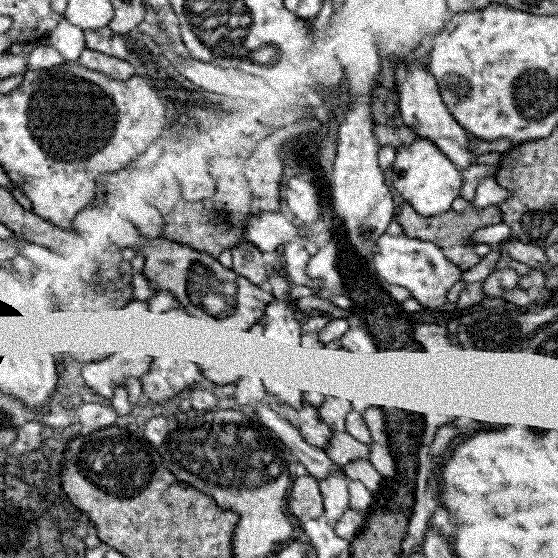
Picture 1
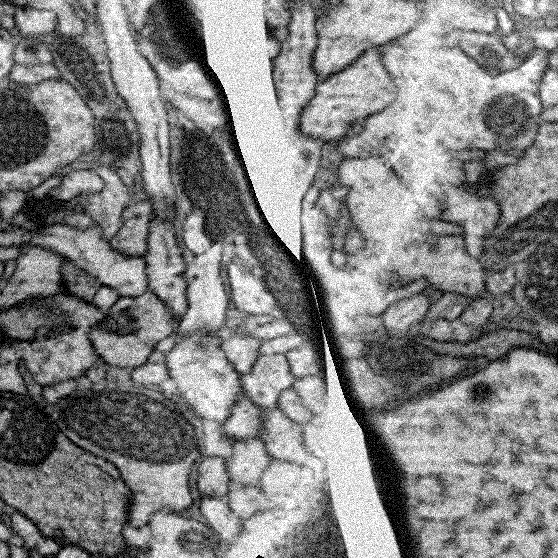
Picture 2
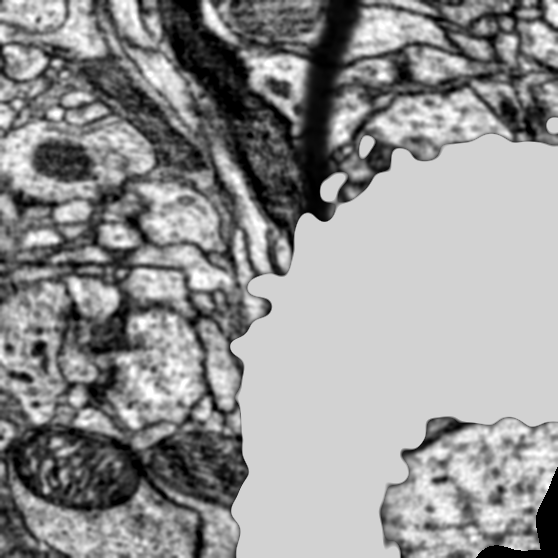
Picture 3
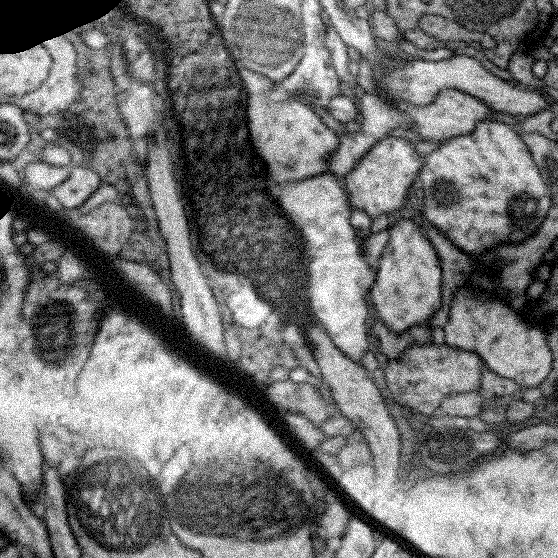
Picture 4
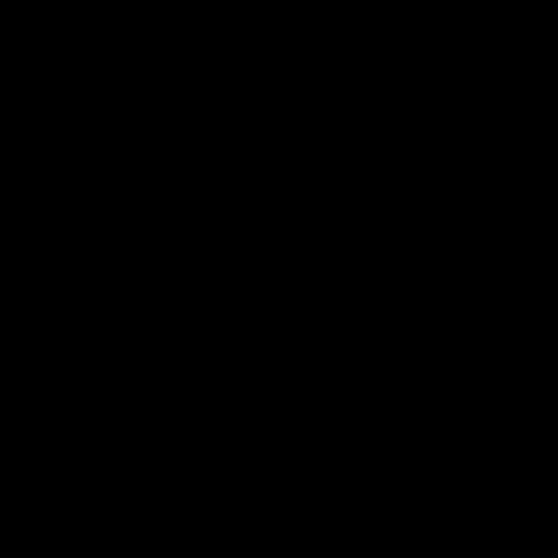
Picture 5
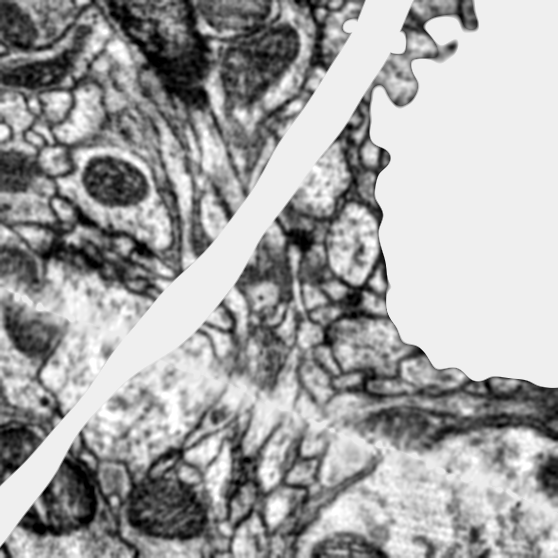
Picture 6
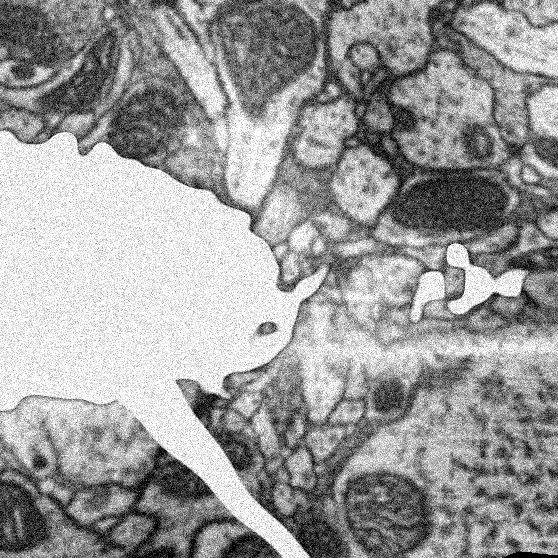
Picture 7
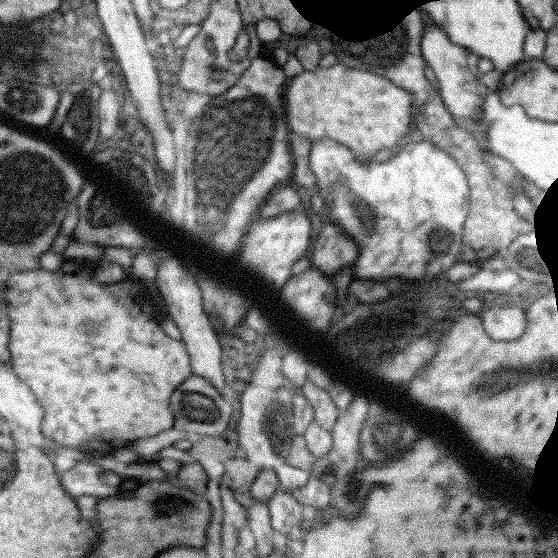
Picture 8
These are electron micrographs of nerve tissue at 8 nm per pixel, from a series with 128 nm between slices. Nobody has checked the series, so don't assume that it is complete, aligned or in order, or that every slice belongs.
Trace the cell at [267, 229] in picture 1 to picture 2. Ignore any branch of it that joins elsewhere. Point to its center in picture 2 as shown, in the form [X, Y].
[125, 274]

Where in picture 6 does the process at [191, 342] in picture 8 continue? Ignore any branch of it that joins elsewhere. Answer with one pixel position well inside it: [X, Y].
[263, 422]

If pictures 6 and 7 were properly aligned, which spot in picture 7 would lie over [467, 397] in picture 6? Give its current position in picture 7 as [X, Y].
[472, 331]

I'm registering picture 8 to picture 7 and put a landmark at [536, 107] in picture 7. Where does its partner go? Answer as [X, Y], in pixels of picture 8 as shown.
[512, 208]

